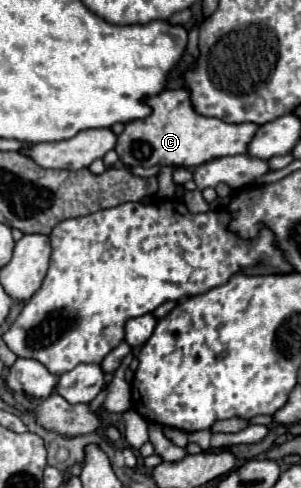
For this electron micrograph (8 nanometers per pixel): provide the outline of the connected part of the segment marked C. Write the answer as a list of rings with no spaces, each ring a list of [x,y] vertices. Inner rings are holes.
[[[164,90],[162,94],[148,100],[152,114],[144,120],[128,122],[124,132],[118,136],[116,154],[128,168],[132,166],[182,166],[194,168],[204,162],[248,154],[248,144],[254,138],[258,124],[228,124],[220,118],[206,118],[198,114],[190,100],[190,90]]]

